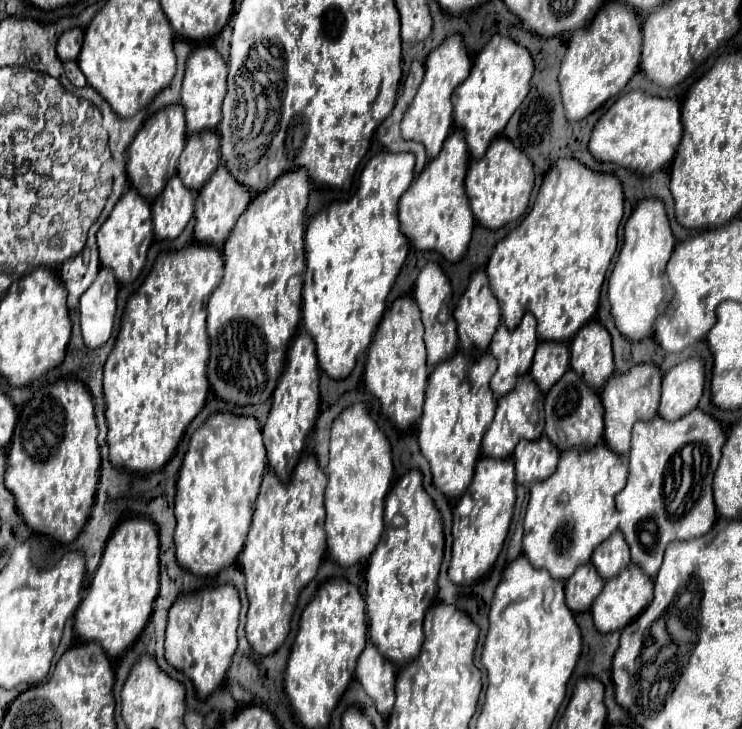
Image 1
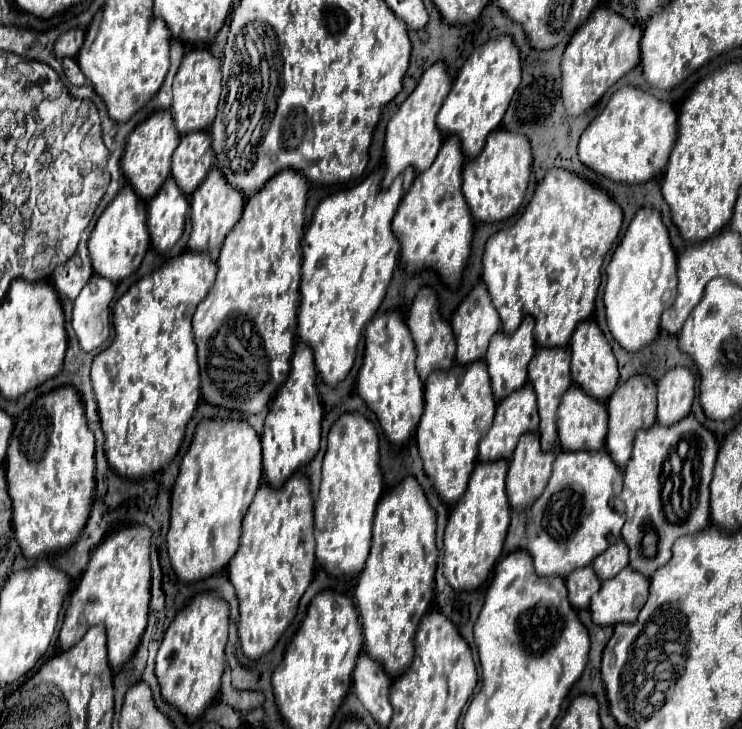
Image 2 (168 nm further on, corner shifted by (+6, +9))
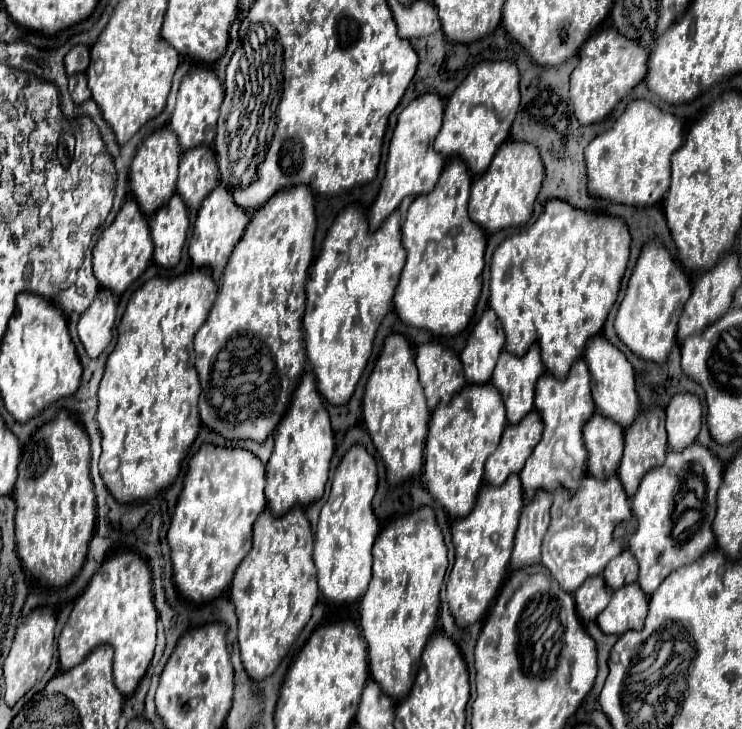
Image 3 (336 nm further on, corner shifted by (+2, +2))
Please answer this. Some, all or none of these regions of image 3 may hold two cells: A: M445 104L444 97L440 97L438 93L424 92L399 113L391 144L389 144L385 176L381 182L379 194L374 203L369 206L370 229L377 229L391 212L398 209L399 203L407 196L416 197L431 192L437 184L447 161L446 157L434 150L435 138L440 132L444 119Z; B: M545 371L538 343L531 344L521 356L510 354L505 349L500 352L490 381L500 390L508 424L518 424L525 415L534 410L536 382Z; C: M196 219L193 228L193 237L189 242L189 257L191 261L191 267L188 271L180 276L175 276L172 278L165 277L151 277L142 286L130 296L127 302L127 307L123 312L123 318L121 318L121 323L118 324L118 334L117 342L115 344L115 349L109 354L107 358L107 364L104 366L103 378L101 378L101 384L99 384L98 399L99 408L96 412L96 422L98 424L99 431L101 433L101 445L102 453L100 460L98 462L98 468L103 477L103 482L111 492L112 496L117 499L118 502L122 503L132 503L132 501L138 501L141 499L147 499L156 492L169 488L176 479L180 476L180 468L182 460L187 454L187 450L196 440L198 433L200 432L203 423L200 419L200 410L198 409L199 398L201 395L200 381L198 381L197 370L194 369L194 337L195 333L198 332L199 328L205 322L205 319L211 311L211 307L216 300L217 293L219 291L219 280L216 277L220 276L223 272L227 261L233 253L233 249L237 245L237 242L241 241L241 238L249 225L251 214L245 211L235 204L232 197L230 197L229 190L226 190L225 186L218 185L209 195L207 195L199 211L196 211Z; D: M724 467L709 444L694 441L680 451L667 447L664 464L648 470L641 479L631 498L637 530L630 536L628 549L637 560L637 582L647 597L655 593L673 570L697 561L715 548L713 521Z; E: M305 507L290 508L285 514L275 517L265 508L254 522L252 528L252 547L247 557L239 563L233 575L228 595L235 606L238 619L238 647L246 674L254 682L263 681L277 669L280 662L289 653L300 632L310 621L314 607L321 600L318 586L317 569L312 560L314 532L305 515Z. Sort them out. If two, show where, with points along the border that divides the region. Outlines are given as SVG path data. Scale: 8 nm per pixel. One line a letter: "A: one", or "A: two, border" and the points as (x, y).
A: one
B: one
C: two, border (191, 267), (207, 268), (216, 276)
D: one
E: one

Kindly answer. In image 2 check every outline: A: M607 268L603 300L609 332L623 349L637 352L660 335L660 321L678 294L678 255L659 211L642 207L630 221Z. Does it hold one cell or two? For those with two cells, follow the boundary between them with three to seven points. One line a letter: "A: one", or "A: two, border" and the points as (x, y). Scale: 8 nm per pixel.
A: one

